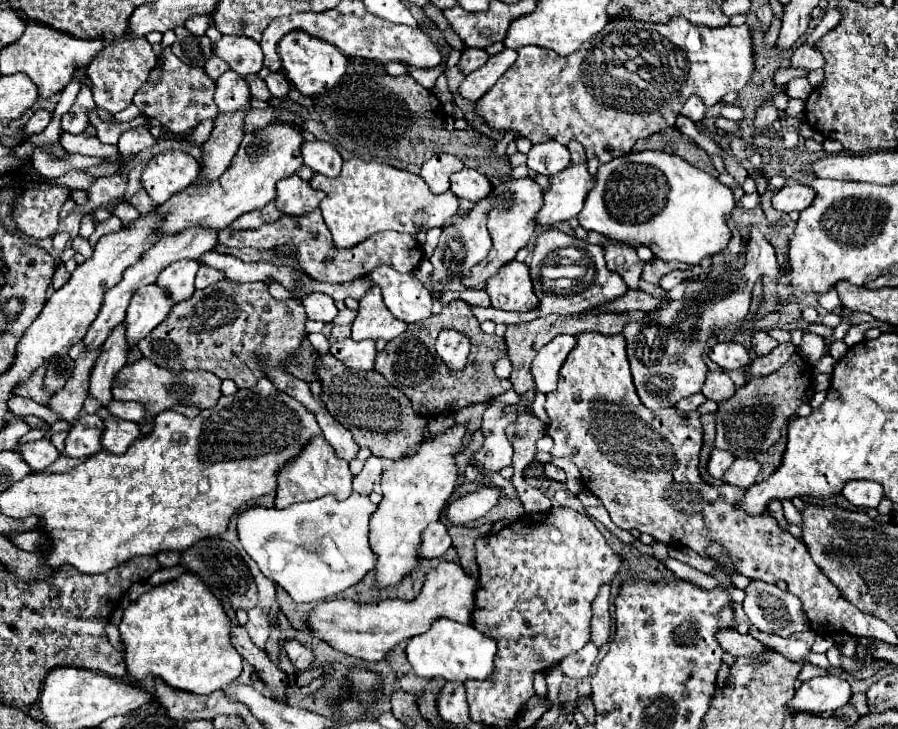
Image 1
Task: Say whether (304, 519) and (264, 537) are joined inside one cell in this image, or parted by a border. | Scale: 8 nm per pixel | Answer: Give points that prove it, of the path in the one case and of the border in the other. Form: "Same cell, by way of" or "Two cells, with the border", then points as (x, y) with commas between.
Same cell, by way of (284, 525)

